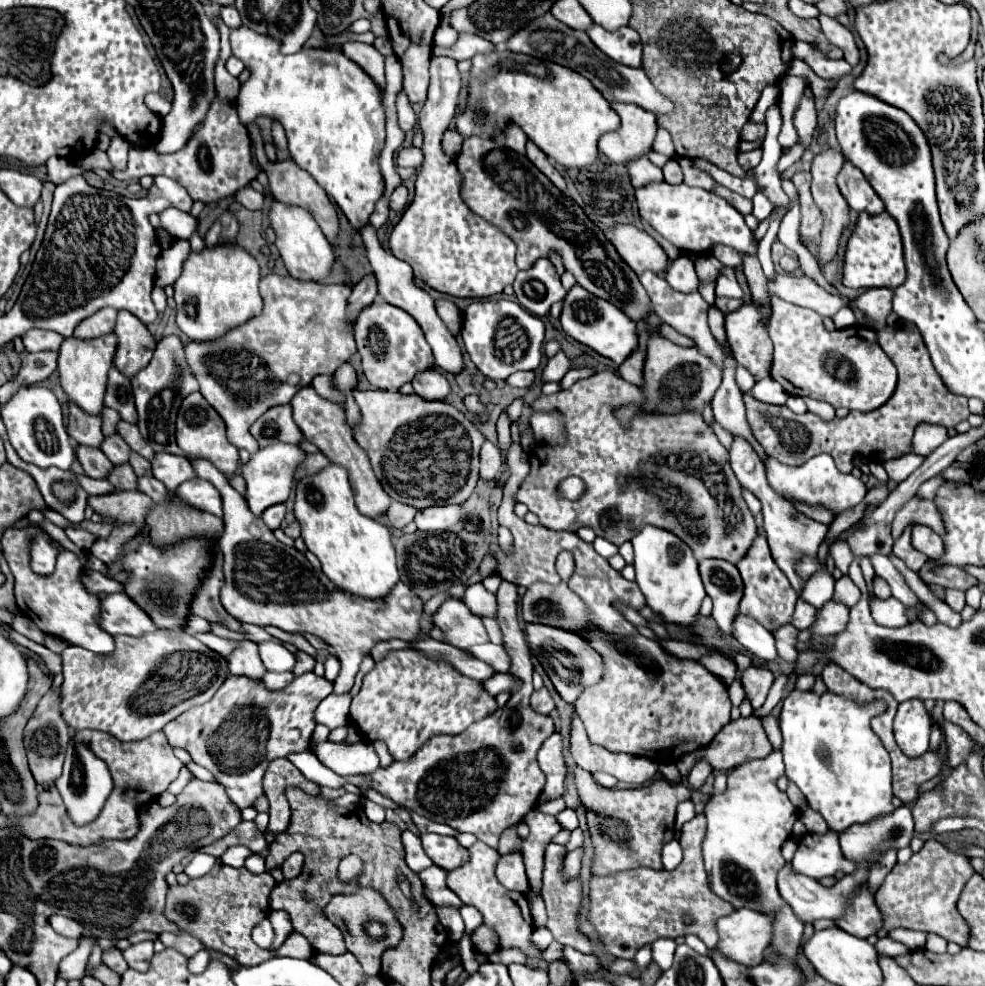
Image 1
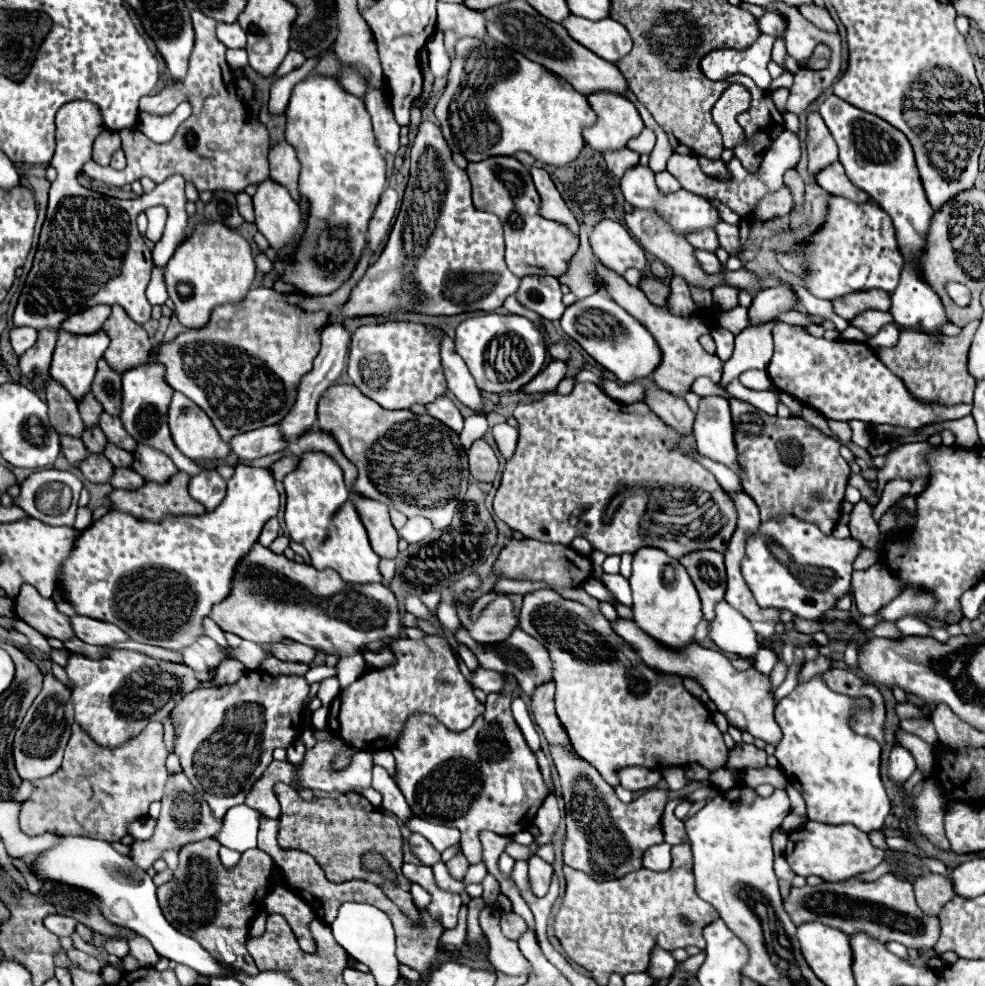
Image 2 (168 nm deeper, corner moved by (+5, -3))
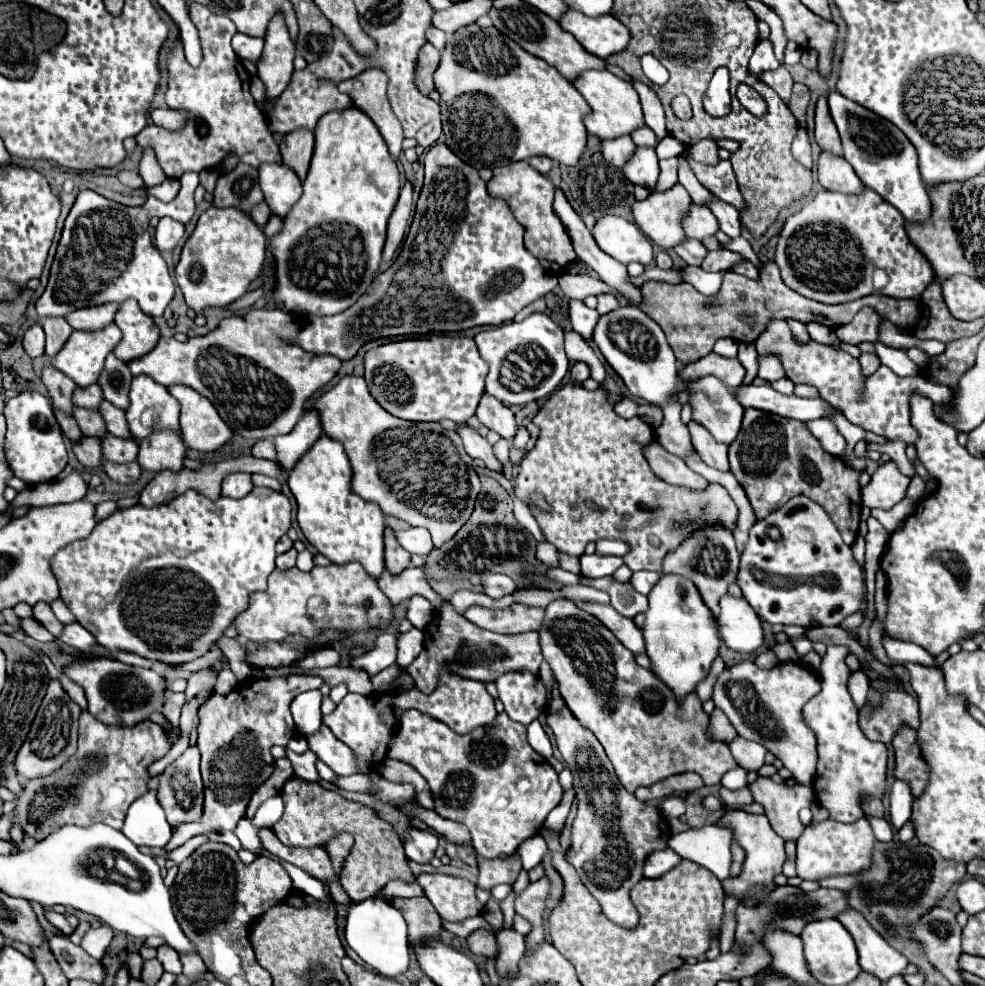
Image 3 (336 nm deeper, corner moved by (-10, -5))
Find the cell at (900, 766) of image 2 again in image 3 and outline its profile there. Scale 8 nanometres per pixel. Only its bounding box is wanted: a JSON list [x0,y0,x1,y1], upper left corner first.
[889,781,913,831]

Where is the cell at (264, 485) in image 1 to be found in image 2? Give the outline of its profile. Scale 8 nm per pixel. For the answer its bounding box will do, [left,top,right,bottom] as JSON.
[58,463,280,651]

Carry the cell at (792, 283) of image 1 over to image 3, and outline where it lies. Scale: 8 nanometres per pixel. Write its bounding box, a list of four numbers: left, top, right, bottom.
[633,183,691,249]

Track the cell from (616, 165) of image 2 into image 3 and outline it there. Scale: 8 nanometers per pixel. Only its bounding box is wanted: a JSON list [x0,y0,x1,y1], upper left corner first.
[601,135,635,167]

